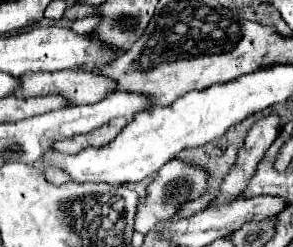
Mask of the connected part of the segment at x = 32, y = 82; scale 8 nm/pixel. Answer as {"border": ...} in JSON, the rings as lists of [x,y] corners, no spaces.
{"border":[[[71,69],[57,73],[23,75],[21,79],[23,79],[23,91],[19,91],[21,97],[63,95],[65,99],[71,99],[73,105],[97,103],[117,91],[115,79]]]}

